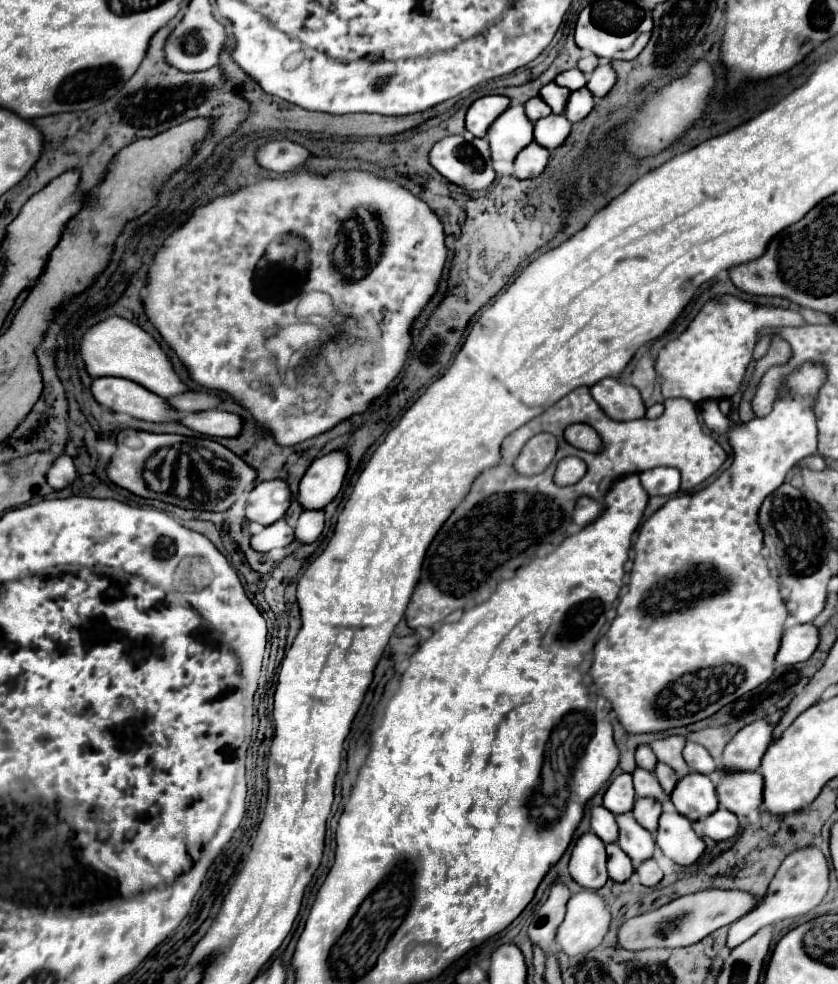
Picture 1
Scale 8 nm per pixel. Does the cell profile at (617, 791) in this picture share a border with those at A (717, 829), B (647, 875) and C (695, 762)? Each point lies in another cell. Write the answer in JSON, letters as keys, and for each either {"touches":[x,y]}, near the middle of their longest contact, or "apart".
{"A":"apart","B":"apart","C":"apart"}

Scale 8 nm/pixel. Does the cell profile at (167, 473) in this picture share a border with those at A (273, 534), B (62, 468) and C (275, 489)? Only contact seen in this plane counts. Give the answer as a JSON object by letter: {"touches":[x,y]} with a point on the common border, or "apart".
{"A":"apart","B":"apart","C":{"touches":[251,490]}}

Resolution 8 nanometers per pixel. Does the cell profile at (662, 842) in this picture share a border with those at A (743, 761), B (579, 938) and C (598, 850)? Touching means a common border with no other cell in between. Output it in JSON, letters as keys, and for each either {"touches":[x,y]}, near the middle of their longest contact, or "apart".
{"A":"apart","B":"apart","C":"apart"}

